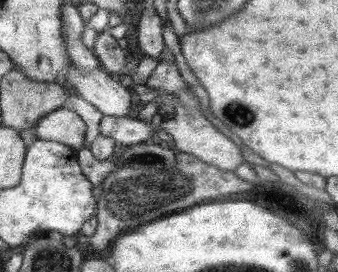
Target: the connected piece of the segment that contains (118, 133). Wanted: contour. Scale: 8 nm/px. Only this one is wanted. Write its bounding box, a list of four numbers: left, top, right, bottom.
[99,113,162,146]

